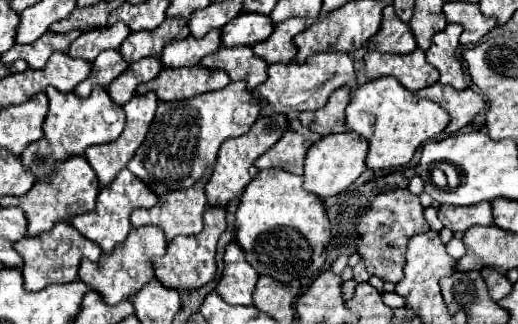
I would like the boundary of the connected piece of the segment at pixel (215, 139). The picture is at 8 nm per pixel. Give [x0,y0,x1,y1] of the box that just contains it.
[127,81,261,195]

